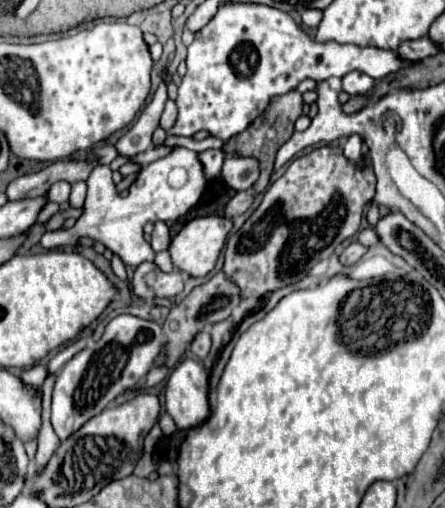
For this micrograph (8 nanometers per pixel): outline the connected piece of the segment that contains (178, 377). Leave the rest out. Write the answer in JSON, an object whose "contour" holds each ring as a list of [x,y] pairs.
{"contour":[[[183,358],[165,388],[165,410],[177,428],[189,430],[209,418],[209,374],[195,360]]]}

